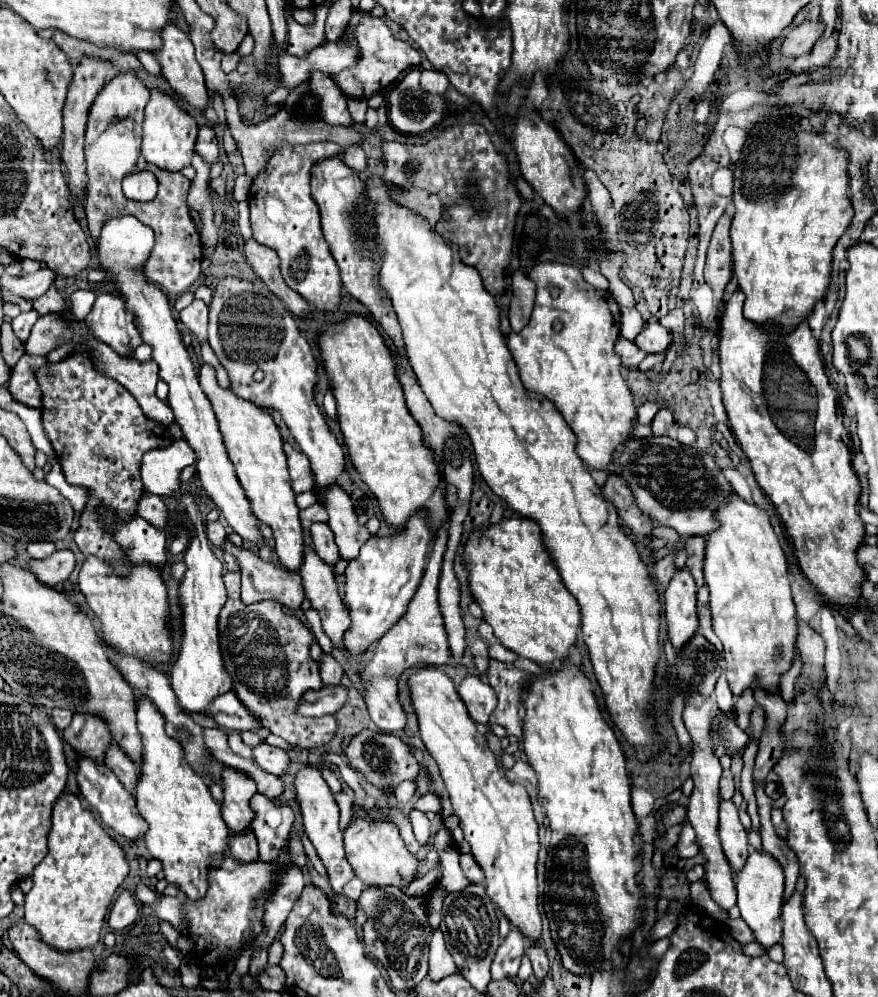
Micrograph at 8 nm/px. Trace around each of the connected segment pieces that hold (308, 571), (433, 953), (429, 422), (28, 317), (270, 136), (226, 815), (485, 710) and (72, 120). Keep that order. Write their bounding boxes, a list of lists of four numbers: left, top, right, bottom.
[[301,546,349,650],[429,927,457,980],[397,362,473,494],[13,310,39,342],[229,98,363,178],[221,768,257,832],[459,676,495,724],[61,56,117,206]]

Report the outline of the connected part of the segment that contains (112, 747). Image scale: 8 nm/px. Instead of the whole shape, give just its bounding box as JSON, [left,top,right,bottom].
[105,744,137,792]

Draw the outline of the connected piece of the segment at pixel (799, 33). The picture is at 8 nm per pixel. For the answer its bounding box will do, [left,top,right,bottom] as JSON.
[779,22,823,58]

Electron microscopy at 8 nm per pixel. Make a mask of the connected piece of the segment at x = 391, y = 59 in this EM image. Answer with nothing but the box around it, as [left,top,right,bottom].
[333,16,421,98]

